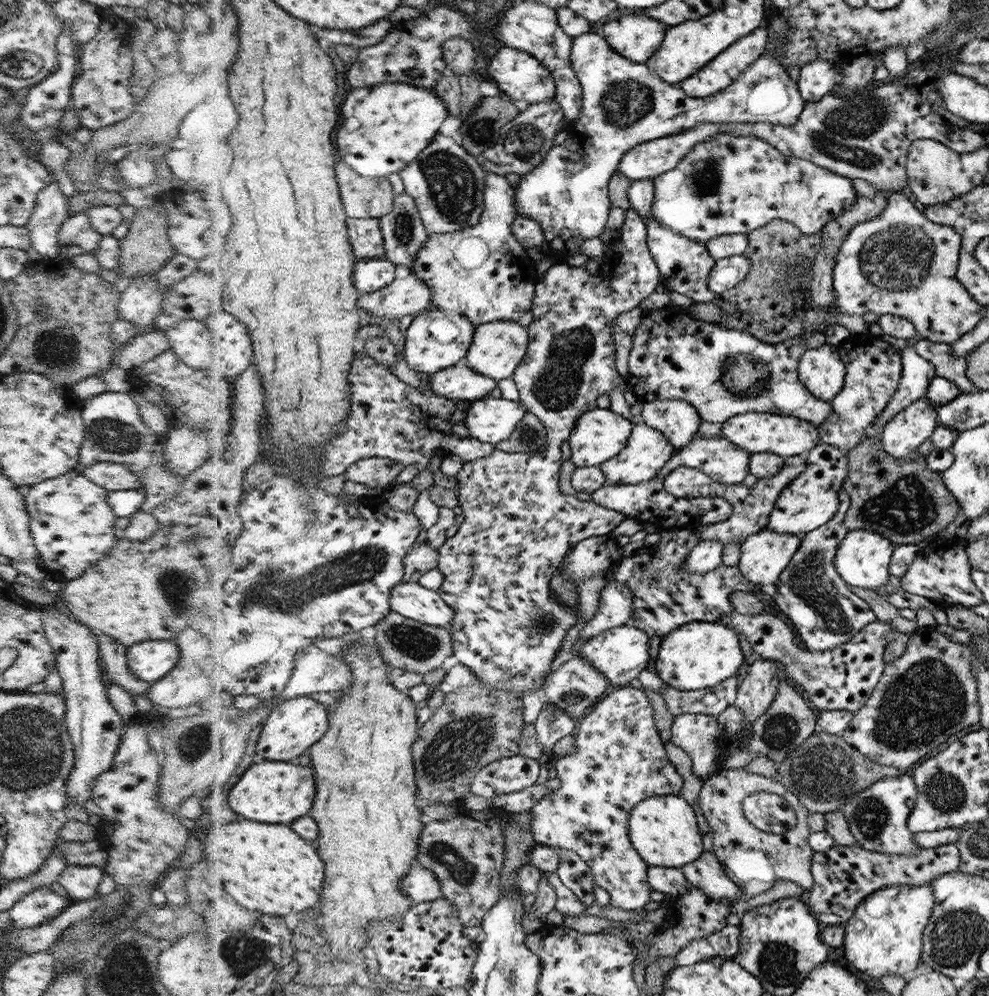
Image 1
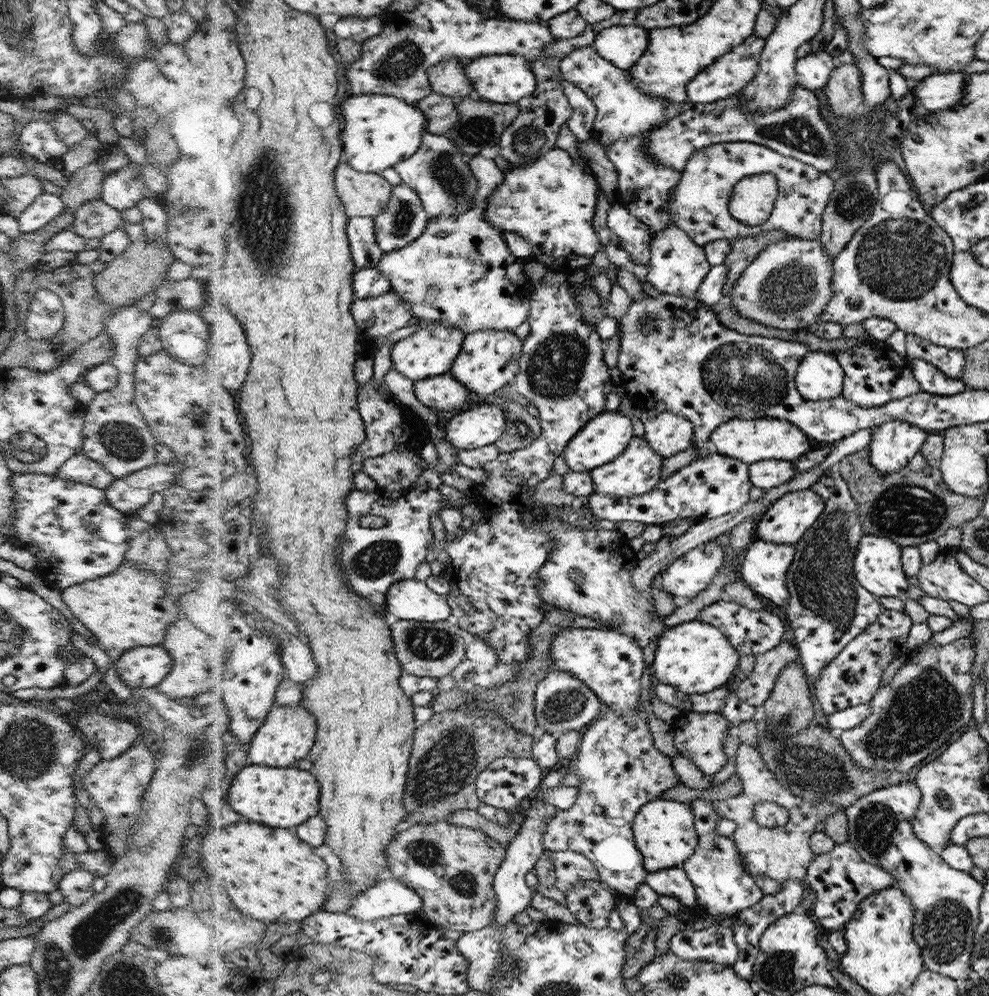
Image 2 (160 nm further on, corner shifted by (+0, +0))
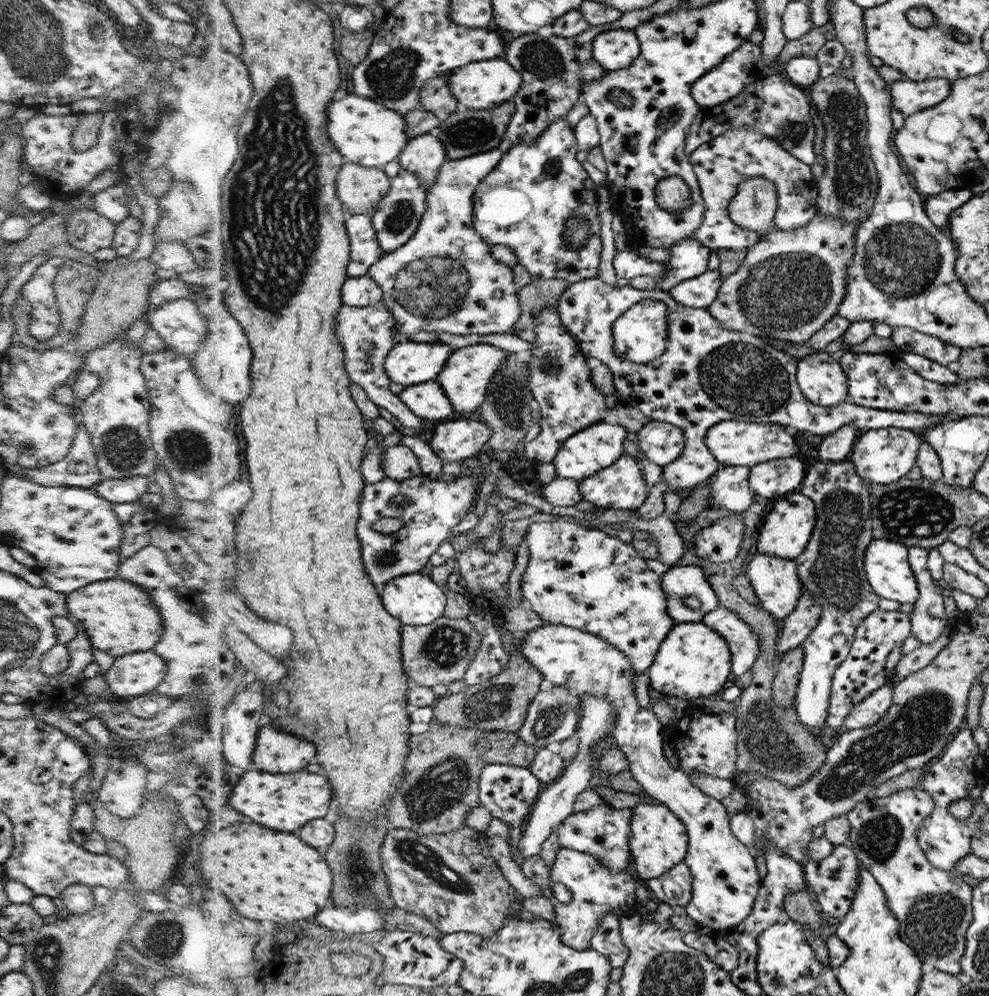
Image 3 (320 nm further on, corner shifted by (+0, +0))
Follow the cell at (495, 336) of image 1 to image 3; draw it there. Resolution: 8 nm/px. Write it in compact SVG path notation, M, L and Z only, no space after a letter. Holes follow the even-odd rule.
M476 343L455 349L447 368L437 378L447 390L447 395L452 399L456 412L474 412L482 407L487 398L487 388L495 374L506 365L508 354L503 349L486 343Z

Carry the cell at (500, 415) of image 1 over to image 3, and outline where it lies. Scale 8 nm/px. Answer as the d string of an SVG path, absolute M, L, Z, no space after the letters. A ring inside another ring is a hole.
M461 417L441 422L431 443L434 452L445 462L463 462L487 449L492 429L481 420Z

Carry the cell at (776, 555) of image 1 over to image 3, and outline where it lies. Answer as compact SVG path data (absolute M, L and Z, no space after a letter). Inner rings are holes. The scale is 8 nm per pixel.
M756 551L752 561L748 563L745 575L750 579L750 585L759 601L758 605L762 606L778 622L782 623L783 620L786 620L789 614L792 614L796 606L799 605L802 587L800 586L799 572L795 561L764 555L762 552Z

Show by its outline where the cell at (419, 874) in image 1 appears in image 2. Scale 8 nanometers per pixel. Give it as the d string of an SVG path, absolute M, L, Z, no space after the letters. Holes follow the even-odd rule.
M395 878L378 880L374 886L360 892L350 911L357 918L374 921L422 911L423 906L423 896Z

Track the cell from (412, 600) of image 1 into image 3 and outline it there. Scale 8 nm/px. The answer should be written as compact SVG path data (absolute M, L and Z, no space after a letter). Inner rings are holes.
M428 571L400 576L381 591L387 609L404 625L425 626L446 617L448 596Z

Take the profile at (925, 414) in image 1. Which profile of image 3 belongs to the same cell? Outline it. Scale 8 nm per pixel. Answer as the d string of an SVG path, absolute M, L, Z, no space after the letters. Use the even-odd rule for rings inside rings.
M890 426L884 429L868 429L864 434L857 437L852 452L848 457L857 475L866 482L873 484L891 484L899 478L906 477L916 464L916 454L922 444L922 438L918 433L910 432L910 429L894 428Z

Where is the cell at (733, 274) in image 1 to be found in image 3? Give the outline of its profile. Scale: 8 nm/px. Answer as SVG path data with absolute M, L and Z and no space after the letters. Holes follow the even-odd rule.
M708 270L697 277L682 281L678 286L672 287L669 293L684 307L707 308L719 296L723 279L719 270Z

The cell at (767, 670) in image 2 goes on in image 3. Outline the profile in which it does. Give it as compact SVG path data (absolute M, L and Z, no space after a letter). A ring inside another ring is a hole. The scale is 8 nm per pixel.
M802 590L799 605L781 623L779 638L776 642L779 652L777 662L785 652L803 645L812 630L816 629L821 614L823 613L820 610L820 604L816 604L816 600L812 600L812 596L808 596L808 590Z

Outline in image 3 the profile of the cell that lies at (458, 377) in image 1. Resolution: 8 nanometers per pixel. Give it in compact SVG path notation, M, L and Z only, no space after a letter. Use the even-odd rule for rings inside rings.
M439 380L410 386L401 397L418 416L428 420L443 422L456 412L452 399Z

